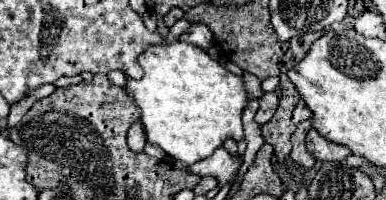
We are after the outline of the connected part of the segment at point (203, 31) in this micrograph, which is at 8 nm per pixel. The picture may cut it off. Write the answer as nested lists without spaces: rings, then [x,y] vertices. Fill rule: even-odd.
[[[192,24],[182,36],[180,36],[180,40],[182,42],[190,42],[190,44],[196,44],[196,46],[200,46],[202,50],[208,50],[210,46],[212,46],[212,32],[210,32],[210,28],[206,26],[206,24]]]

